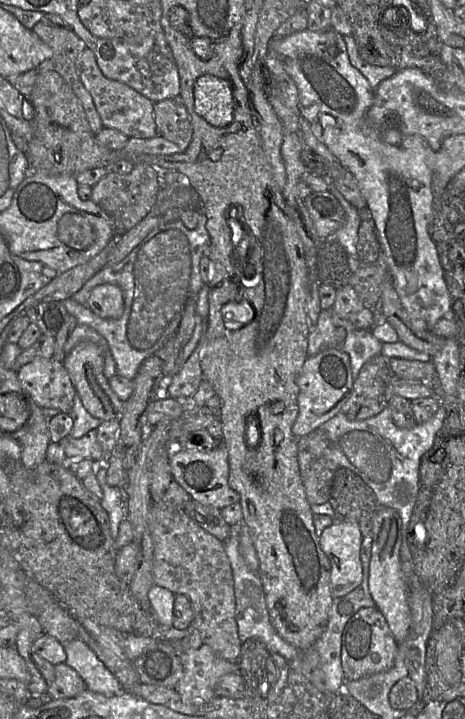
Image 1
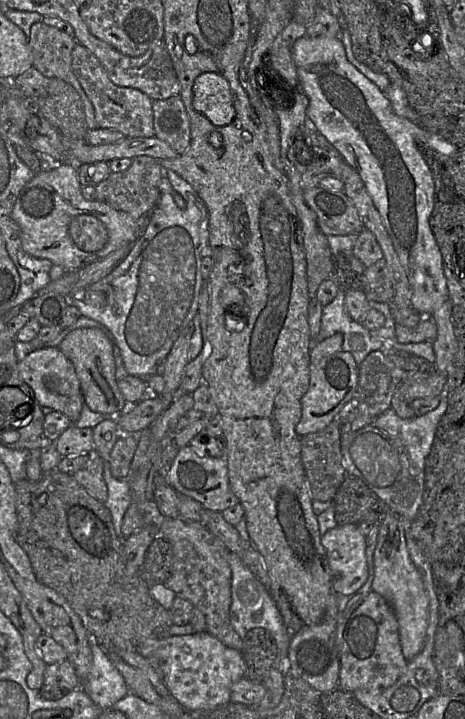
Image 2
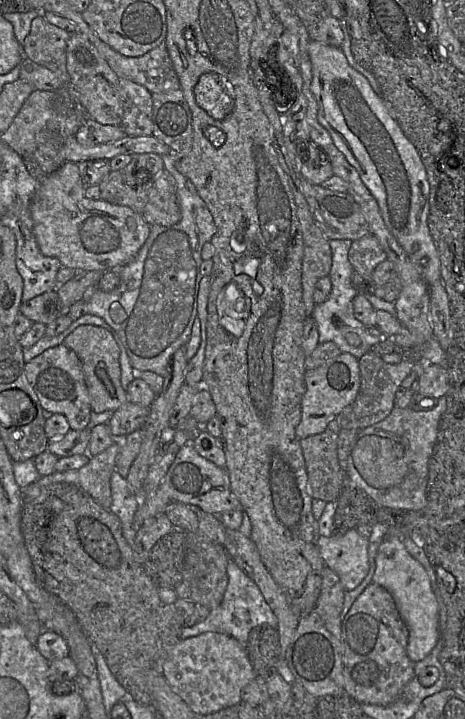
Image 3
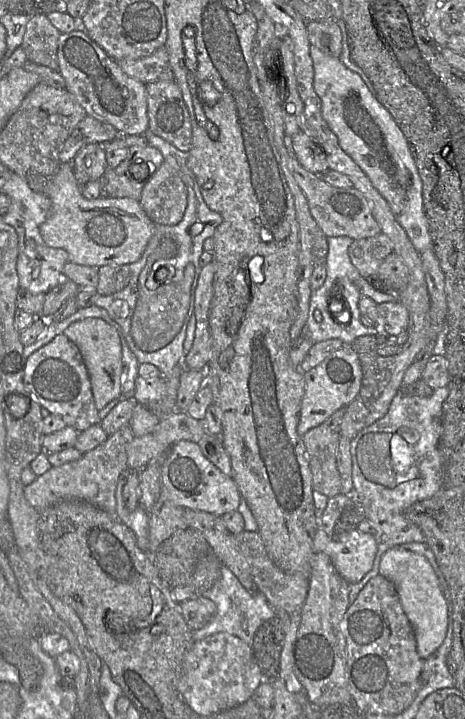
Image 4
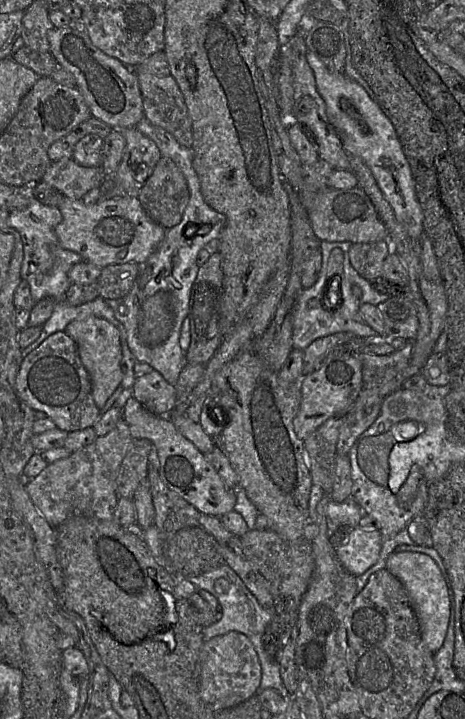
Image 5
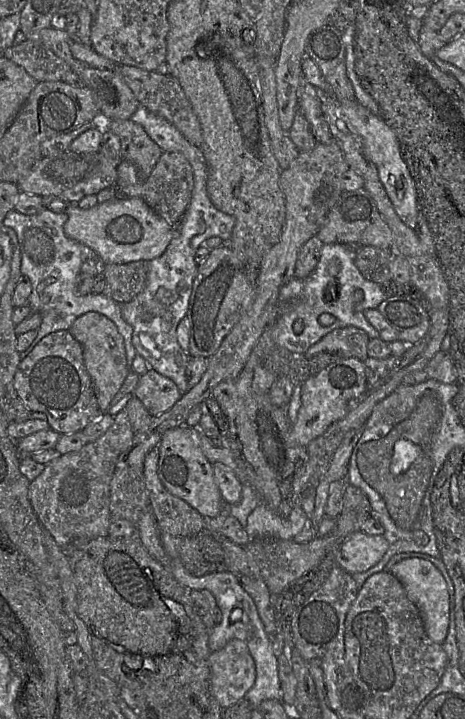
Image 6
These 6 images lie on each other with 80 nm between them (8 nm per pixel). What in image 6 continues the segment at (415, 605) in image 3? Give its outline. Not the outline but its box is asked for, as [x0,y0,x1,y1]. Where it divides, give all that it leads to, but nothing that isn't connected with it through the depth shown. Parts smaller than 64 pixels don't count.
[391,558,449,644]

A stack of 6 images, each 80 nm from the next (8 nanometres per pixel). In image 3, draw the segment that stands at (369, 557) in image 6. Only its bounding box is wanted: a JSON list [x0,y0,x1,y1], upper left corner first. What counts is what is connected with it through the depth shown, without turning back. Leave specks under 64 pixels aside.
[318,529,369,590]

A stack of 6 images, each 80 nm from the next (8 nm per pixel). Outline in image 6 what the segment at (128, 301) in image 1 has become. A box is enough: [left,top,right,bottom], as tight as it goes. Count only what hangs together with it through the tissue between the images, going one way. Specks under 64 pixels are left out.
[120,105,235,393]

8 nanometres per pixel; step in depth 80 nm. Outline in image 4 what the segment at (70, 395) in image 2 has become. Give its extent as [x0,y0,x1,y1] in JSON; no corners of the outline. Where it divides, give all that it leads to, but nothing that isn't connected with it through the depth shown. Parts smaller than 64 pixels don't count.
[23,334,100,432]

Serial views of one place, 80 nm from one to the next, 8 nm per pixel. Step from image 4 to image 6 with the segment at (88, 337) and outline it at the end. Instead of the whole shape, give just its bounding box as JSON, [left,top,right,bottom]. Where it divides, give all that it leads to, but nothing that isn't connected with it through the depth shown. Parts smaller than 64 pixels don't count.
[69,312,130,412]

